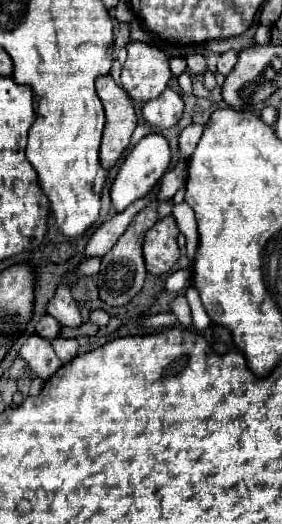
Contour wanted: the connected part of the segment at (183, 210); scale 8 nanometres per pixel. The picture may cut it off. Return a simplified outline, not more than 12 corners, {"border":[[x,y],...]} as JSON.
{"border":[[175,205],[179,231],[187,237],[187,259],[195,259],[197,225],[189,205]]}

